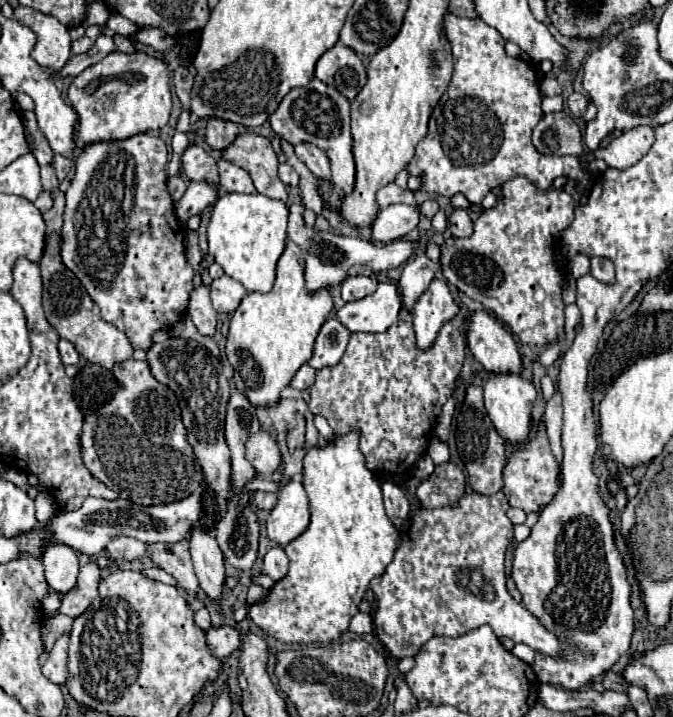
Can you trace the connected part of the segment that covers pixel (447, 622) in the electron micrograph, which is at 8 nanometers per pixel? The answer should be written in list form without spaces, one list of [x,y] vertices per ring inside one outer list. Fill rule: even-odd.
[[[502,491],[494,495],[464,493],[456,505],[410,511],[410,527],[402,535],[392,563],[382,577],[370,581],[378,603],[376,635],[396,659],[414,657],[432,637],[462,637],[480,625],[490,625],[498,637],[526,643],[534,651],[560,655],[558,637],[542,629],[506,589],[504,553],[512,539],[506,511],[508,501]]]

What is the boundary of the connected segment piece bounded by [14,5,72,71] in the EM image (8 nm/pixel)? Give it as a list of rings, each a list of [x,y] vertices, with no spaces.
[[[22,5],[14,9],[14,19],[30,27],[38,37],[36,47],[32,51],[34,61],[44,69],[60,71],[70,59],[72,41],[68,27],[62,25],[52,15],[44,15],[32,7],[22,7]]]

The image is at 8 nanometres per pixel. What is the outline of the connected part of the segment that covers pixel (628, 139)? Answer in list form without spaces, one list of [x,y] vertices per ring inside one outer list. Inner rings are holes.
[[[642,125],[638,129],[630,129],[612,141],[610,147],[593,151],[593,159],[601,158],[614,169],[628,169],[638,163],[654,143],[654,129]]]

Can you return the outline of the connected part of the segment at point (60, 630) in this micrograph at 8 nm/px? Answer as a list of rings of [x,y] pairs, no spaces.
[[[56,615],[56,617],[50,617],[50,619],[44,619],[44,625],[42,625],[42,641],[44,641],[44,647],[46,651],[52,649],[54,641],[68,633],[72,629],[72,617],[66,617],[66,615]]]

